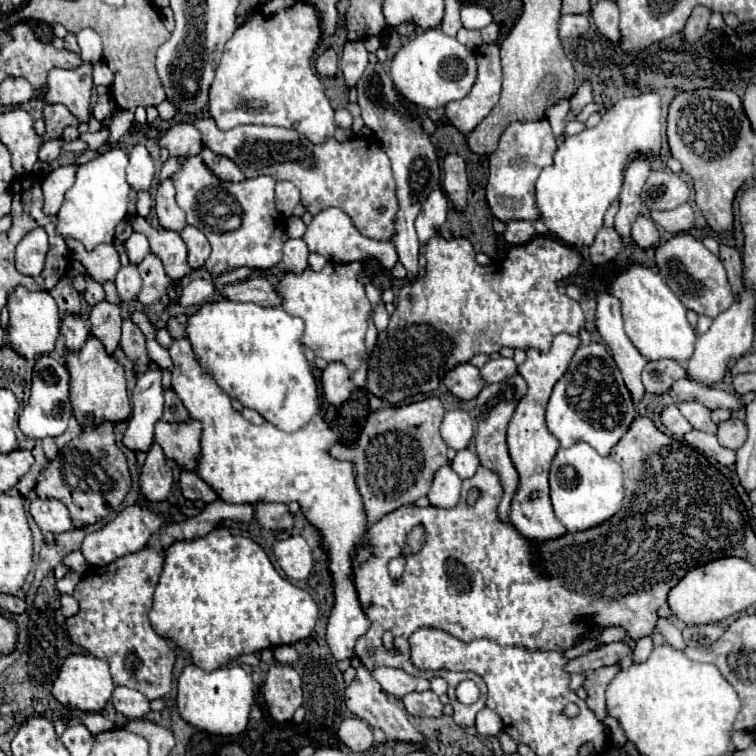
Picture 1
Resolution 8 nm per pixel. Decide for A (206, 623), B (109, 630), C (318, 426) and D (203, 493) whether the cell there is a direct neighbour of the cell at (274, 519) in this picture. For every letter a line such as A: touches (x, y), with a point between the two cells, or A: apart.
A: apart
B: touches (254, 513)
C: touches (270, 502)
D: apart

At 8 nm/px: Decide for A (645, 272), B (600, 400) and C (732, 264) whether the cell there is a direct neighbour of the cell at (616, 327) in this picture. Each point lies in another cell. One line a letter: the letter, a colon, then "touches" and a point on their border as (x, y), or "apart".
A: touches (623, 326)
B: touches (619, 372)
C: apart

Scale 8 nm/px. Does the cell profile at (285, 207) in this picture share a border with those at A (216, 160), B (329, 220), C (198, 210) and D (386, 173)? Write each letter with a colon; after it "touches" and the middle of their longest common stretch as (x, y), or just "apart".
A: apart
B: apart
C: touches (275, 202)
D: touches (294, 186)

